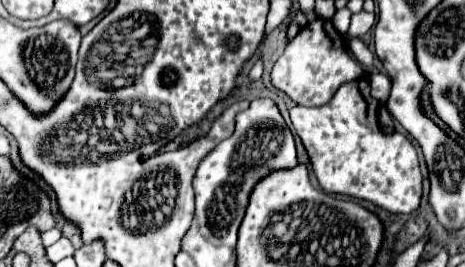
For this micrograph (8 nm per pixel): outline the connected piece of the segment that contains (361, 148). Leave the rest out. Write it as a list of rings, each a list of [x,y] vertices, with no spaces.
[[[355,79],[339,87],[333,101],[327,105],[315,109],[295,105],[289,113],[309,153],[313,171],[323,183],[323,191],[371,201],[391,213],[409,214],[421,201],[423,177],[417,151],[405,135],[397,131],[385,135],[379,125],[377,107],[379,103],[369,95],[369,83],[365,79]]]

